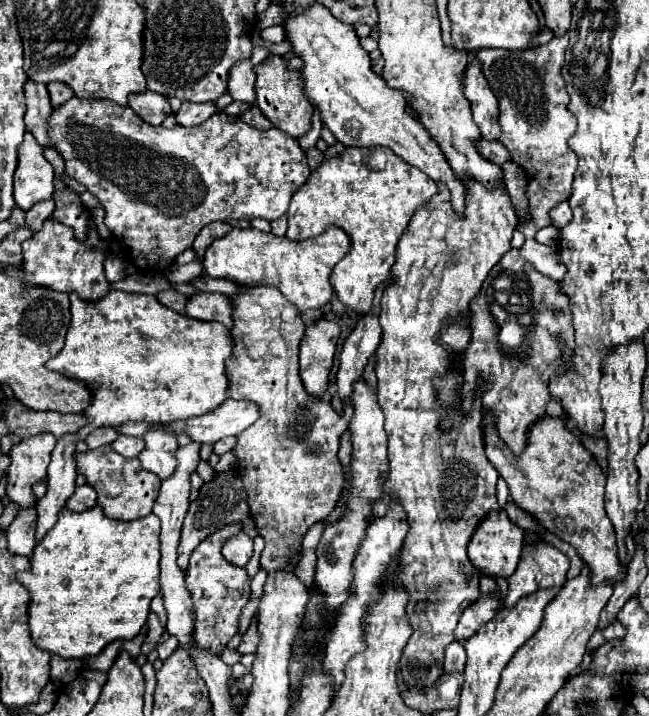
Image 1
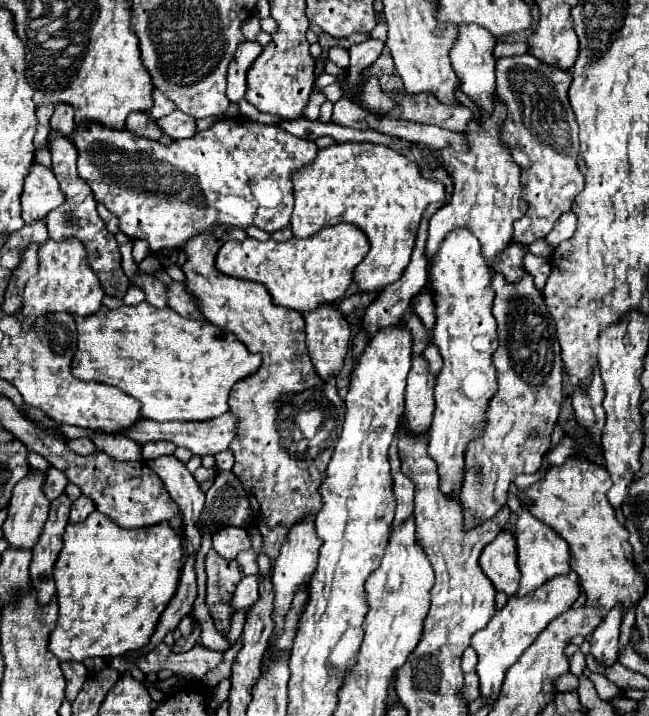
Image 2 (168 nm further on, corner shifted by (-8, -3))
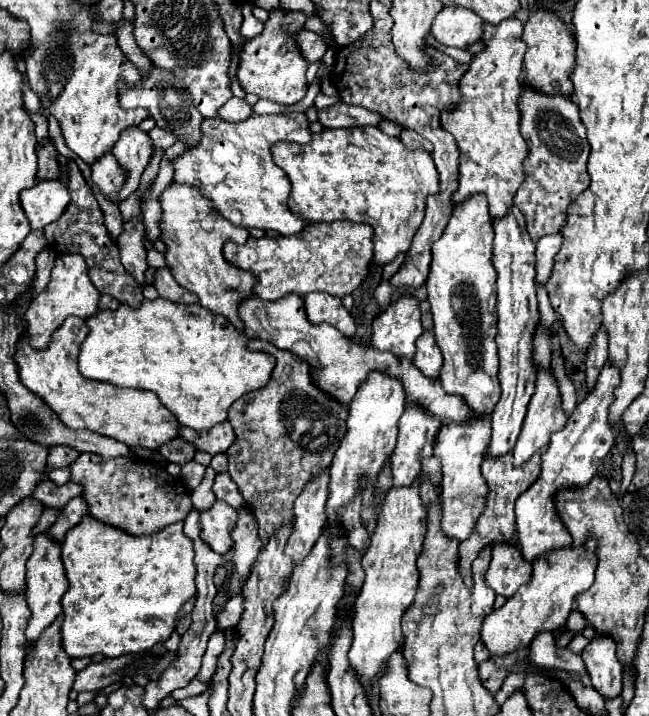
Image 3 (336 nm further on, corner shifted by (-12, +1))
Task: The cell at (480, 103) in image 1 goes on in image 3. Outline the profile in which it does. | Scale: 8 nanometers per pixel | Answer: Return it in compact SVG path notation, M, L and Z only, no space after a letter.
M444 7L432 23L432 35L438 43L464 51L470 47L470 43L480 41L482 33L484 21L474 11L462 7Z

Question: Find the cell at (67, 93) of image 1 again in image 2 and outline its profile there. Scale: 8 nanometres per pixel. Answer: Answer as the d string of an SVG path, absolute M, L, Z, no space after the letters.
M56 105L54 107L54 115L50 119L50 133L62 133L64 137L68 137L74 131L74 109L68 105Z

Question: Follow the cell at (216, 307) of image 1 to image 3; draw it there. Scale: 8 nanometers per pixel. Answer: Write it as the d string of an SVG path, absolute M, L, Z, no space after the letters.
M162 267L156 271L156 277L154 277L154 287L158 291L160 297L164 299L170 299L174 303L184 303L184 305L192 305L192 303L198 303L196 295L192 295L190 291L184 291L176 279L172 277L170 269L168 267Z

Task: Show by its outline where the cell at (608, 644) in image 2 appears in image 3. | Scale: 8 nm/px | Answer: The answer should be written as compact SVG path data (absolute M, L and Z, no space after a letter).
M598 633L582 651L594 689L604 697L616 697L622 691L622 665L616 657L616 643L610 635Z

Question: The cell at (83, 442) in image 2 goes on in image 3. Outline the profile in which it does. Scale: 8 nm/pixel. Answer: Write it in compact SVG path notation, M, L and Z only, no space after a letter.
M56 445L56 447L50 447L50 453L48 453L48 467L68 467L80 453L70 447L70 445Z

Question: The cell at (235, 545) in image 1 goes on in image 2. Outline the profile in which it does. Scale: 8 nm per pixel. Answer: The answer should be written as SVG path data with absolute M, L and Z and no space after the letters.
M224 527L212 535L212 549L224 559L236 559L240 551L250 549L250 537L246 529Z

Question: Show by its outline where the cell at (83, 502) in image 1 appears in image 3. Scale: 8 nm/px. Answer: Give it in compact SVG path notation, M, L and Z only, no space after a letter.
M74 497L66 503L66 507L60 511L56 523L48 529L48 533L52 535L52 539L64 541L64 535L68 529L72 529L76 523L80 523L80 519L88 513L88 505L84 503L82 497Z

